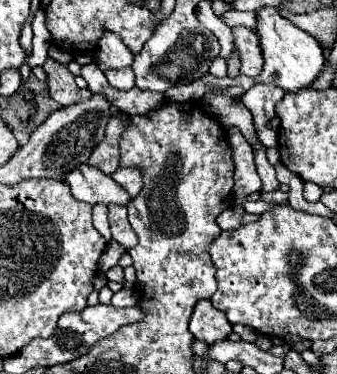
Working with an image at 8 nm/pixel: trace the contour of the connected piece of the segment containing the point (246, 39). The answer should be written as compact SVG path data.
M234 27L234 45L242 57L240 73L248 77L256 77L262 71L262 49L258 45L256 33L246 27Z

